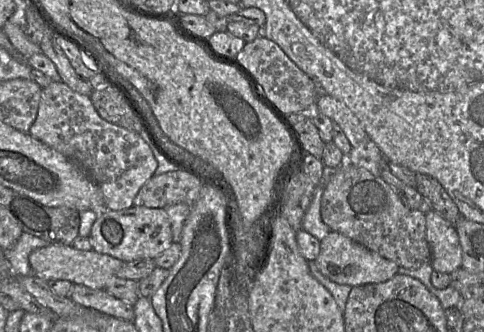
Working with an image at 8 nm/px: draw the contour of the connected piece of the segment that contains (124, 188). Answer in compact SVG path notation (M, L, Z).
M53 81L42 89L37 117L29 133L75 162L100 188L108 210L123 210L132 207L139 190L155 174L158 167L150 146L139 134L101 118L90 96L73 91L62 81Z

